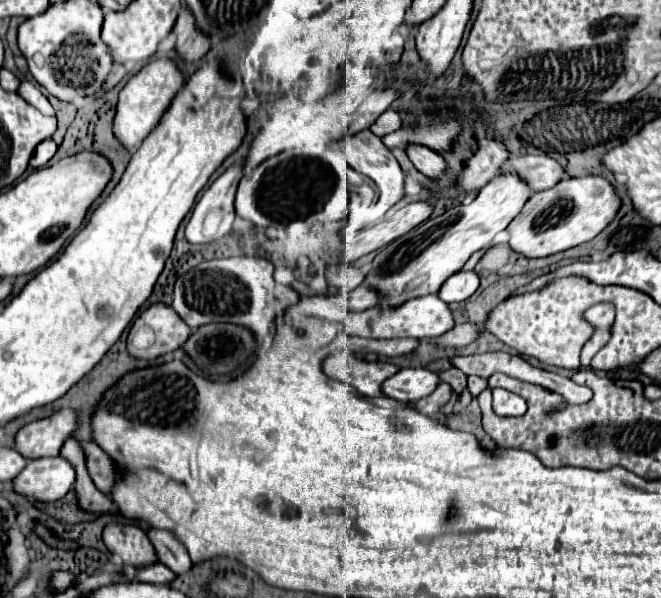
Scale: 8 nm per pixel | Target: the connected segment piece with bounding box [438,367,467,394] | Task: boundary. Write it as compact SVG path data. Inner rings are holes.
M455 367L438 373L440 379L449 383L452 389L460 394L467 387L467 375Z

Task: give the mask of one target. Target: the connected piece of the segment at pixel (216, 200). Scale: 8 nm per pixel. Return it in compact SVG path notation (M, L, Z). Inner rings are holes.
M236 163L208 187L208 191L196 203L186 225L188 243L212 243L232 233L232 223L236 219L234 195L240 179L242 169L240 163Z

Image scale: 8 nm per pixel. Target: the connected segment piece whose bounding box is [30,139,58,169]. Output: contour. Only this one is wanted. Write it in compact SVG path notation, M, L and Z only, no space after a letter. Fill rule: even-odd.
M48 139L48 141L42 141L38 147L36 147L36 151L34 151L34 155L32 155L32 159L30 159L30 165L34 167L34 169L38 169L38 167L44 167L52 157L54 157L54 153L56 153L56 149L58 149L58 145L52 141L52 139Z

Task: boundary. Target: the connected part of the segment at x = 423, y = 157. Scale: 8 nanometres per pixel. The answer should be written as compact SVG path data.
M408 145L406 153L408 153L410 161L414 163L414 167L428 177L438 177L446 167L444 159L438 153L434 153L432 149L426 149L422 145Z

